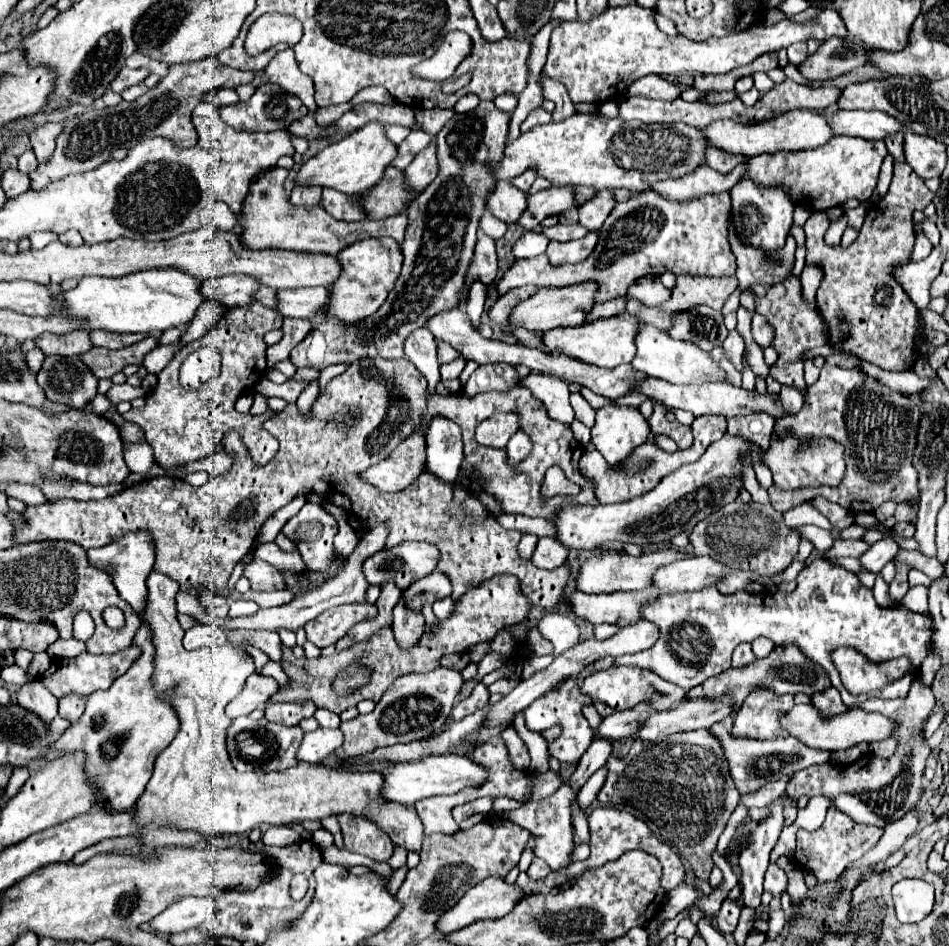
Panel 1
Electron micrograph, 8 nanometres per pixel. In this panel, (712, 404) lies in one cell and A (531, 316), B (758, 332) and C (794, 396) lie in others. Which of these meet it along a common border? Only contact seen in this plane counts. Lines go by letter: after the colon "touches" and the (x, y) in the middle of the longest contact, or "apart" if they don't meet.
A: apart
B: apart
C: touches (783, 405)

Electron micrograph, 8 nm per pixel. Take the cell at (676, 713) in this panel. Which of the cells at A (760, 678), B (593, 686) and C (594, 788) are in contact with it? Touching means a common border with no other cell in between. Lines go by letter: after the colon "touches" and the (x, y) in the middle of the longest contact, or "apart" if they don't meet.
A: touches (709, 697)
B: touches (669, 707)
C: apart

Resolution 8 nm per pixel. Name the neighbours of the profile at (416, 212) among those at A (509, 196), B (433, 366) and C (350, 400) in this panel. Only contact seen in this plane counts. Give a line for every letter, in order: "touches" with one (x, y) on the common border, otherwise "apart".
A: touches (490, 194)
B: touches (408, 336)
C: touches (376, 357)

